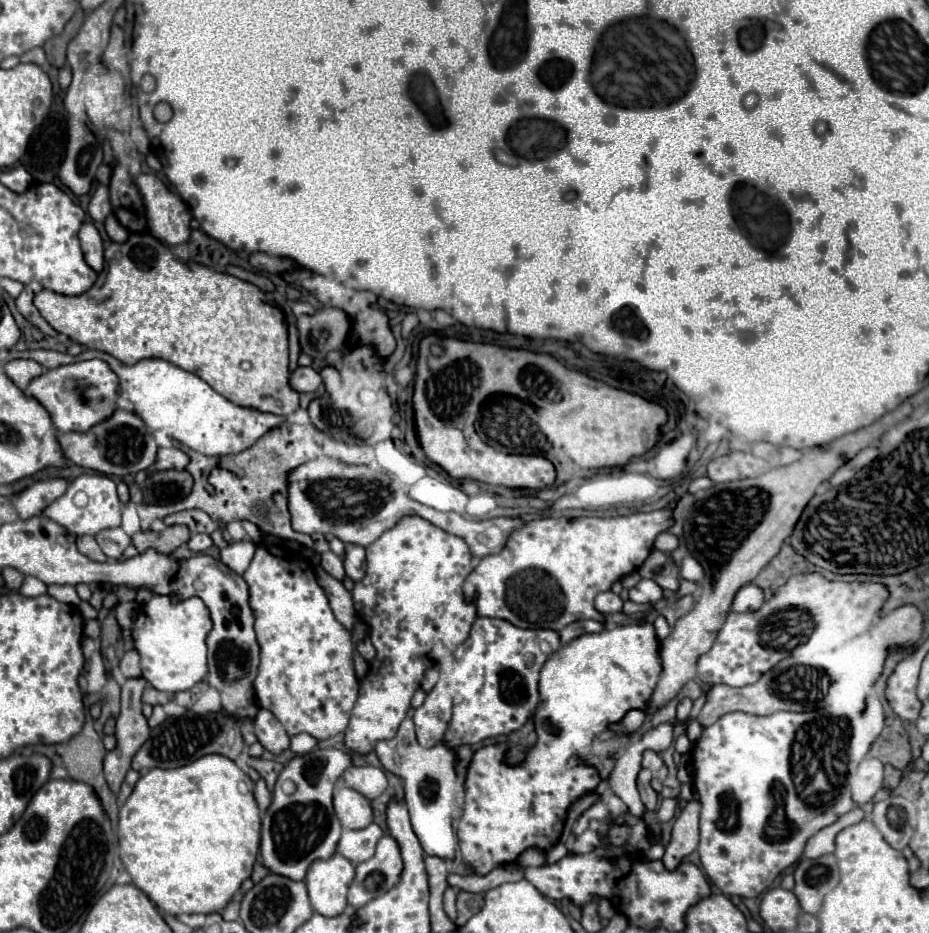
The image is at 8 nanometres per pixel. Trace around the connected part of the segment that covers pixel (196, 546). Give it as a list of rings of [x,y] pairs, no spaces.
[[[192,534],[188,540],[188,548],[192,552],[204,552],[212,546],[212,538],[208,534]]]

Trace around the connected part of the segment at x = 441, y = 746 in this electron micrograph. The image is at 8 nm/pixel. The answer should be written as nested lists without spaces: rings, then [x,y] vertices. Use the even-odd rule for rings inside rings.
[[[404,720],[396,736],[392,740],[378,742],[374,750],[386,770],[404,778],[404,800],[410,810],[412,828],[424,852],[440,858],[454,858],[454,852],[458,848],[457,827],[462,809],[458,806],[454,795],[456,755],[443,742],[436,744],[436,748],[424,750],[422,746],[416,744],[414,722]]]

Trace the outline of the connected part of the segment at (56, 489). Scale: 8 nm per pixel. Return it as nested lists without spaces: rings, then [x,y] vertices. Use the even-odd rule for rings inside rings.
[[[42,480],[32,484],[30,488],[26,488],[22,494],[14,496],[14,508],[18,510],[20,518],[34,518],[44,514],[44,510],[56,500],[60,498],[60,494],[64,494],[66,490],[66,480]]]

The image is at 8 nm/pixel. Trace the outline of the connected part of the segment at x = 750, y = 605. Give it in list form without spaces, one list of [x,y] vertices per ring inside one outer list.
[[[746,584],[738,590],[736,598],[734,598],[734,604],[732,604],[732,610],[736,612],[752,612],[752,610],[758,610],[764,602],[764,594],[758,586],[754,584]]]

